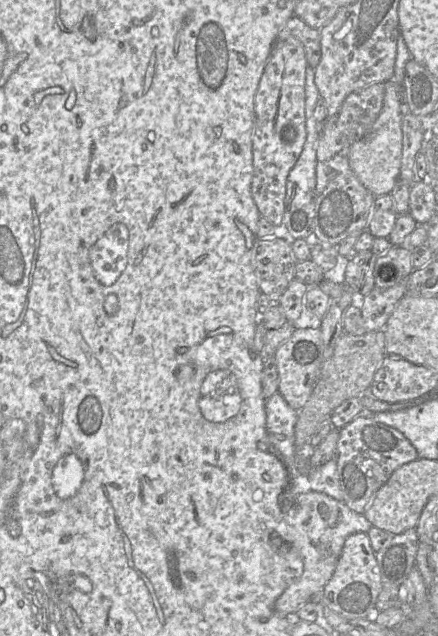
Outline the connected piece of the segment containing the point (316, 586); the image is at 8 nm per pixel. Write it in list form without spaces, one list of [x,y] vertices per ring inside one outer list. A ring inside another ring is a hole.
[[[312,490],[299,494],[284,513],[278,537],[283,537],[296,550],[303,562],[303,571],[276,599],[275,612],[295,617],[301,605],[313,595],[321,594],[335,570],[345,539],[353,533],[367,533],[371,526],[363,514],[353,511],[343,501]]]

